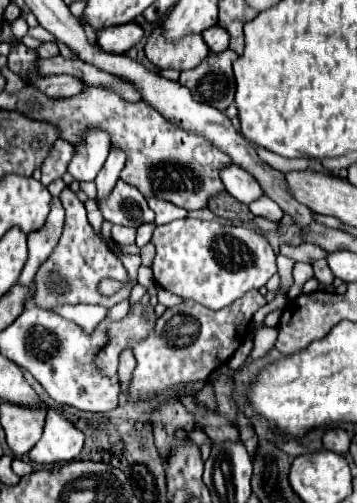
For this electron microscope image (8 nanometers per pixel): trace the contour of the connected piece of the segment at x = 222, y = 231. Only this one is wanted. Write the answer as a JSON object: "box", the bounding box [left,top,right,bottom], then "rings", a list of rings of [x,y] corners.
{"box":[152,219,276,309],"rings":[[[176,219],[166,225],[156,225],[152,243],[156,257],[152,263],[154,281],[170,293],[192,299],[208,309],[222,309],[244,293],[260,289],[276,273],[276,253],[268,239],[246,227],[224,225],[220,221]]]}

